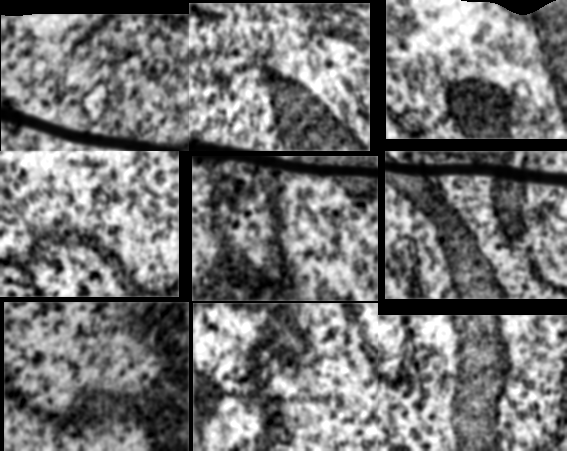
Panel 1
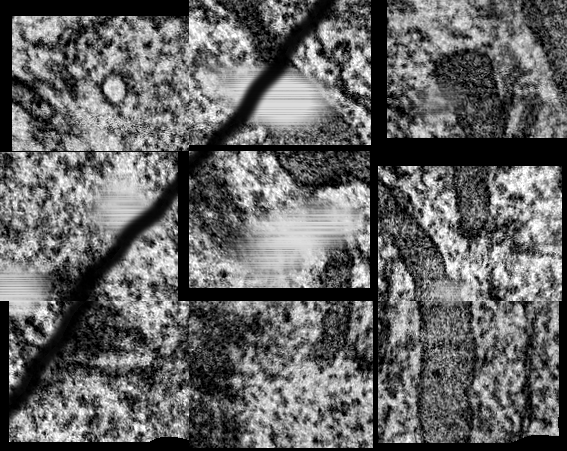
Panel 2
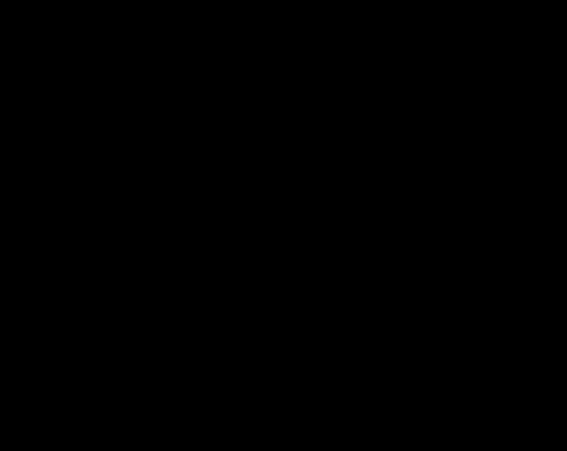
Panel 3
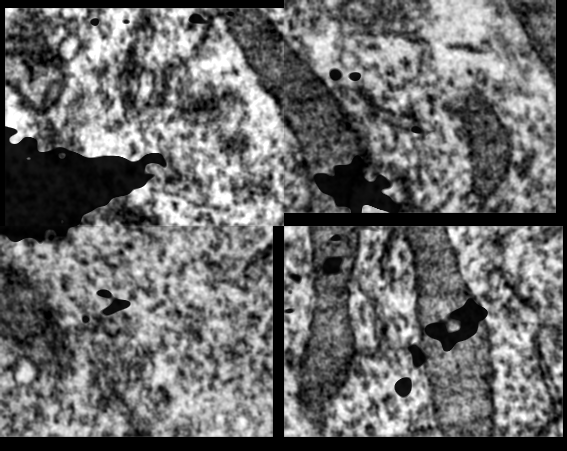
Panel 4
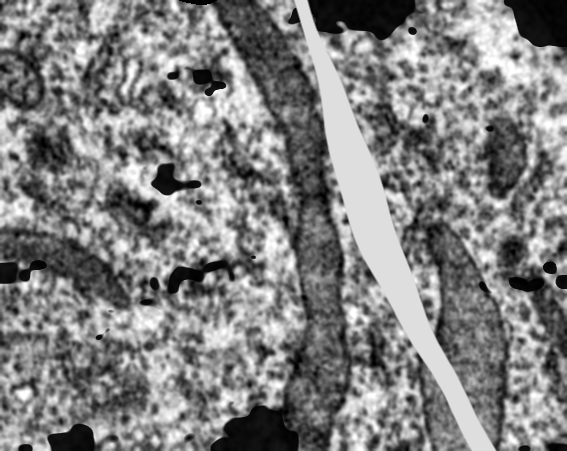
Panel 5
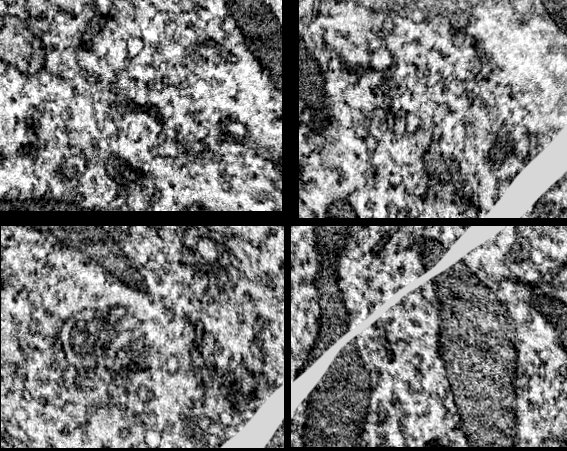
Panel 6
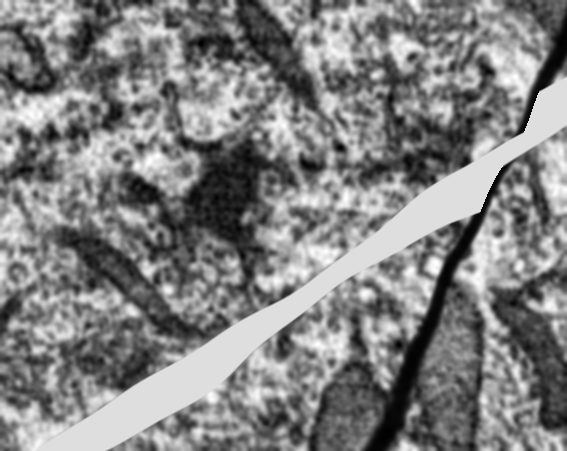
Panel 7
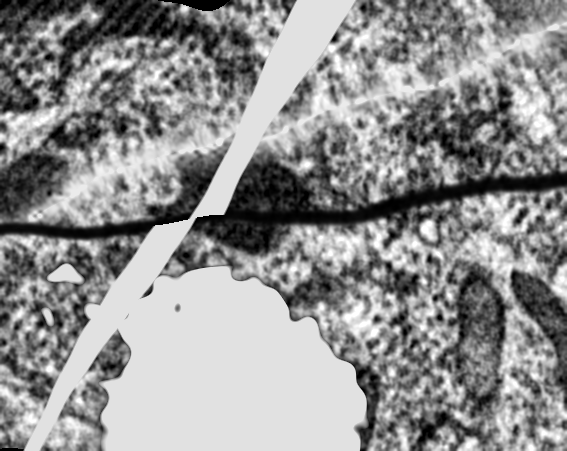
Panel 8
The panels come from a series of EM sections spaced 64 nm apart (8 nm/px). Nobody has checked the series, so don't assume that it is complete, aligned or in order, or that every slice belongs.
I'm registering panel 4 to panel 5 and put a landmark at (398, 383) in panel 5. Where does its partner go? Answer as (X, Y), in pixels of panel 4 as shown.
(401, 370)

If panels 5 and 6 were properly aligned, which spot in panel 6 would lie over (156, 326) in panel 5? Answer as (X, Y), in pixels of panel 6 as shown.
(161, 296)

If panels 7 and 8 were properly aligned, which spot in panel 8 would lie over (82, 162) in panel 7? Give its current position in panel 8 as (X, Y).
(58, 180)

